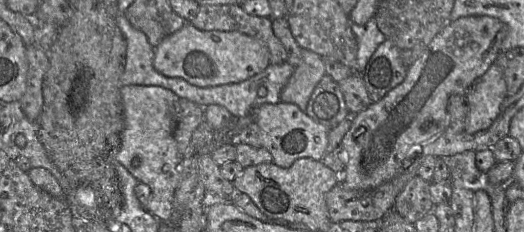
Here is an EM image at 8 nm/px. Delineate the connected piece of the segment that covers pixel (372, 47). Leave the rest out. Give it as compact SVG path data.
M374 18L362 25L351 22L351 30L358 44L356 71L354 73L362 73L371 56L387 37L379 30Z

